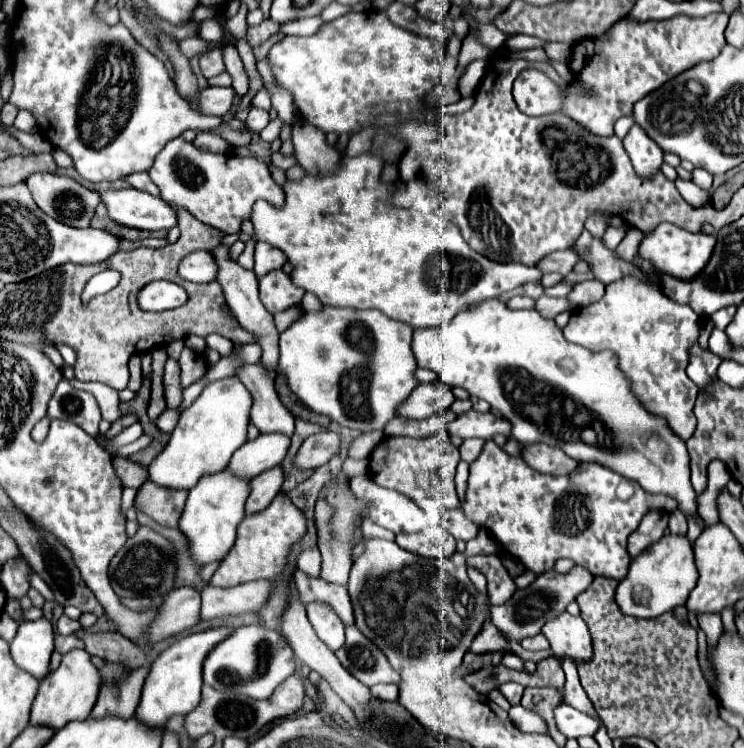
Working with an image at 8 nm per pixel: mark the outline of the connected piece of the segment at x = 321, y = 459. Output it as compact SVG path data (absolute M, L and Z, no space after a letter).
M320 432L310 438L306 438L300 446L300 450L294 456L294 466L300 470L318 468L326 464L340 448L340 436L334 432Z

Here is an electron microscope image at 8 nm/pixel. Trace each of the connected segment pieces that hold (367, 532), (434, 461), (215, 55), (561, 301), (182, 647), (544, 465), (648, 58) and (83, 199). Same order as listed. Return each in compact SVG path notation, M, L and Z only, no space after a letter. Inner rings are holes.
M364 518L364 522L362 522L362 534L364 534L364 540L366 538L388 538L388 540L394 540L392 532L388 532L386 528L377 524L372 524L368 518Z
M442 430L428 438L404 438L390 436L376 444L368 460L368 474L378 486L398 490L412 498L426 518L424 528L418 533L448 528L448 510L460 508L460 500L454 488L454 472L460 460L458 448L452 446L448 434Z
M210 50L210 52L202 54L202 58L200 58L200 70L202 70L204 78L212 78L212 76L224 72L224 62L222 62L220 50Z
M540 296L536 300L536 310L544 316L544 318L556 318L560 312L564 310L572 310L570 304L566 302L566 298L548 298L548 296Z
M216 628L206 630L198 634L190 634L176 644L172 644L168 650L164 650L154 662L152 668L144 680L140 704L134 712L134 718L148 726L148 728L164 728L168 718L178 714L188 714L196 708L200 702L200 688L202 688L202 662L206 654L226 636L230 634L228 628Z
M542 442L524 446L522 458L524 458L532 468L536 468L538 472L552 474L552 476L570 474L570 472L576 470L578 464L580 464L578 460L566 456L560 448L554 448L554 446L542 444Z
M678 14L678 16L666 18L666 20L646 20L646 22L640 22L636 18L620 18L602 36L584 38L580 44L572 46L572 54L568 58L568 68L574 74L574 78L566 86L568 92L564 92L556 82L552 82L546 74L538 72L538 70L524 70L524 72L520 72L520 76L514 82L514 100L520 108L520 112L524 112L528 116L564 112L568 118L576 120L576 124L580 124L582 128L588 128L588 132L592 132L594 136L614 136L614 132L612 132L614 122L620 116L630 116L632 106L640 98L644 98L648 92L660 88L664 82L672 80L674 76L696 66L698 62L716 58L726 44L726 38L724 38L726 24L728 24L728 14L710 14L706 18L692 18L692 16ZM576 80L580 80L580 84L584 84L584 88L588 88L588 98L580 96L580 92L576 92L576 86L574 86Z
M36 172L25 183L42 212L46 212L54 220L60 220L60 222L64 222L64 224L68 224L72 228L88 228L90 218L94 214L94 208L100 202L96 192L84 188L82 184L78 184L72 178L58 176L58 174L50 174L50 172Z

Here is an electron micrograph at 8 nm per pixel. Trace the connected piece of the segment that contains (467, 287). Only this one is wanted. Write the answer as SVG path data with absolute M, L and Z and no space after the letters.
M362 154L362 156L356 156L356 158L342 158L342 166L336 174L332 176L304 176L300 182L290 182L286 180L286 186L284 186L284 192L286 192L286 202L282 208L274 208L270 206L268 202L260 200L254 204L254 210L252 210L252 224L254 224L254 232L256 232L256 240L260 242L268 242L270 246L276 246L280 248L286 256L288 256L288 262L294 266L294 272L290 274L292 276L292 282L308 292L314 292L318 296L318 300L324 304L324 306L348 306L348 308L376 308L376 310L382 310L388 318L392 320L400 320L412 328L432 328L432 326L440 326L444 324L444 320L450 320L454 314L458 314L460 310L464 308L470 308L472 304L476 302L482 302L482 300L488 300L488 298L498 298L502 292L508 292L524 282L540 282L542 280L542 272L536 268L536 266L524 266L524 264L498 264L498 262L492 262L484 256L480 256L478 252L474 252L466 242L464 238L460 236L460 230L440 218L440 216L434 216L434 214L418 214L418 212L410 212L410 210L404 210L404 208L392 208L388 206L388 198L390 198L390 190L388 190L388 184L380 182L380 172L382 172L382 160L372 156L372 154Z

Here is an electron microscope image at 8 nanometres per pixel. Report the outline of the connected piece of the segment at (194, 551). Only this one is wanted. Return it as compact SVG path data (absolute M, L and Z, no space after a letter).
M224 470L204 476L200 484L192 488L178 522L178 530L186 536L190 560L196 566L206 566L210 562L222 560L234 546L236 528L244 520L244 502L248 492L248 480L238 480Z

